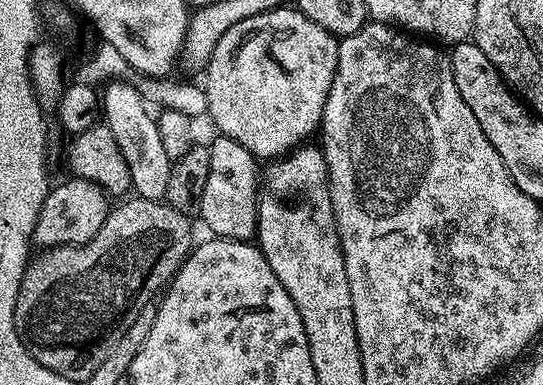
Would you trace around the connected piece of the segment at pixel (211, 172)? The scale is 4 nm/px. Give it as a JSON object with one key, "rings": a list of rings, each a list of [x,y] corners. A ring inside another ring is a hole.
{"rings":[[[221,135],[215,138],[215,141],[209,142],[208,145],[208,183],[204,183],[200,217],[206,220],[206,225],[214,237],[224,237],[231,241],[250,241],[258,231],[259,162],[247,149],[240,147],[236,139]]]}

